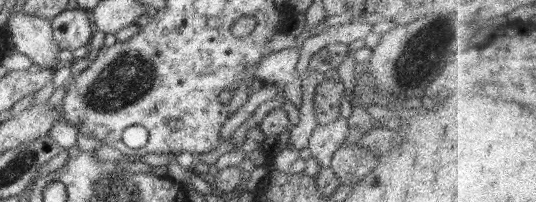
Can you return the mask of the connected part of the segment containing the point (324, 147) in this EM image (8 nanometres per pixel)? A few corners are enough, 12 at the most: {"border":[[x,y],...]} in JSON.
{"border":[[349,122],[318,126],[309,140],[312,158],[331,166],[349,140]]}

